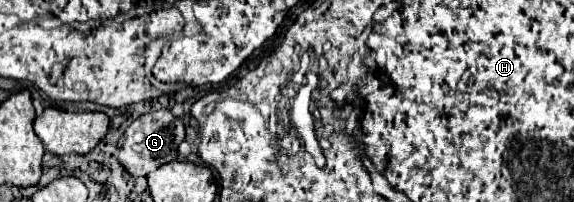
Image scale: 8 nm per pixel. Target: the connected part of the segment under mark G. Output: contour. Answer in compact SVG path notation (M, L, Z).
M159 108L155 112L139 116L121 136L117 144L117 160L123 170L131 176L147 176L161 164L167 164L175 158L177 146L185 140L185 126L183 120L173 116L169 108Z

